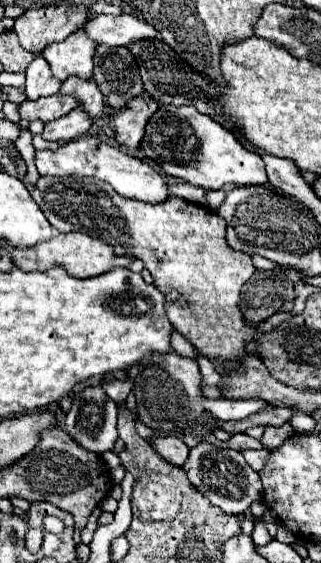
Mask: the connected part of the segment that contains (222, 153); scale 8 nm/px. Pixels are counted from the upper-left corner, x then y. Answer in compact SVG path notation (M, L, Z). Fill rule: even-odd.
M160 106L150 118L142 142L148 158L162 162L160 168L184 182L204 190L220 190L226 186L268 184L262 156L238 144L238 138L210 116L200 114L194 106Z

